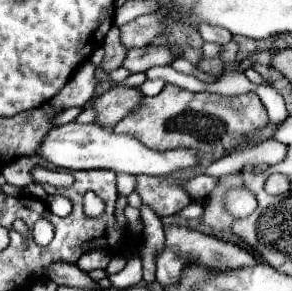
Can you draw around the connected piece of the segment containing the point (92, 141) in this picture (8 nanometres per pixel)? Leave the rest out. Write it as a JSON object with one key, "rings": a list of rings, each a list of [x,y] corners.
{"rings":[[[67,123],[55,127],[45,137],[43,145],[39,147],[37,155],[45,157],[53,165],[69,171],[87,171],[87,169],[107,169],[113,173],[127,173],[127,175],[153,175],[153,177],[167,177],[183,169],[191,169],[199,163],[199,151],[179,147],[169,151],[153,151],[147,149],[141,141],[131,135],[119,135],[111,127],[103,127],[99,123]]]}

